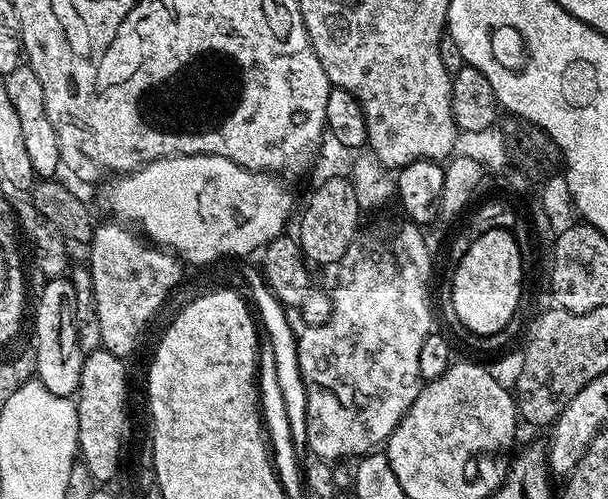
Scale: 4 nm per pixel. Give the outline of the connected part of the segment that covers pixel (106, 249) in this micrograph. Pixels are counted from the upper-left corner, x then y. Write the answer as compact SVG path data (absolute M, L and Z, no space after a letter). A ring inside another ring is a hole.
M114 224L103 225L100 229L98 226L92 232L89 268L93 279L97 320L101 322L102 348L127 359L135 349L139 332L143 333L148 328L151 317L162 307L172 289L179 285L184 276L184 266L174 253L144 243L126 224Z

